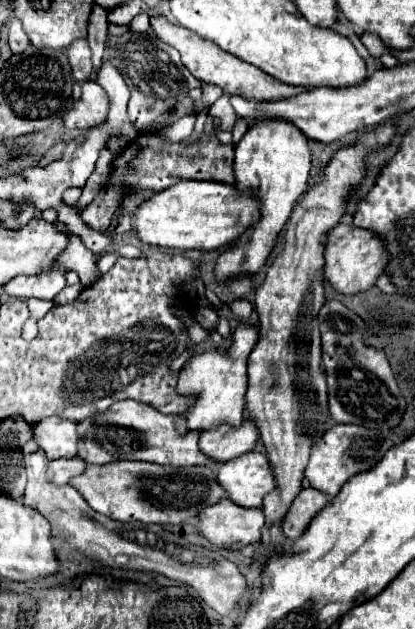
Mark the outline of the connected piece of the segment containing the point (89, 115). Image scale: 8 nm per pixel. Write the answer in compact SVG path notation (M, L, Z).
M86 80L82 84L80 100L64 116L64 126L88 130L104 124L106 118L108 118L108 96L104 88L100 88L92 80Z

